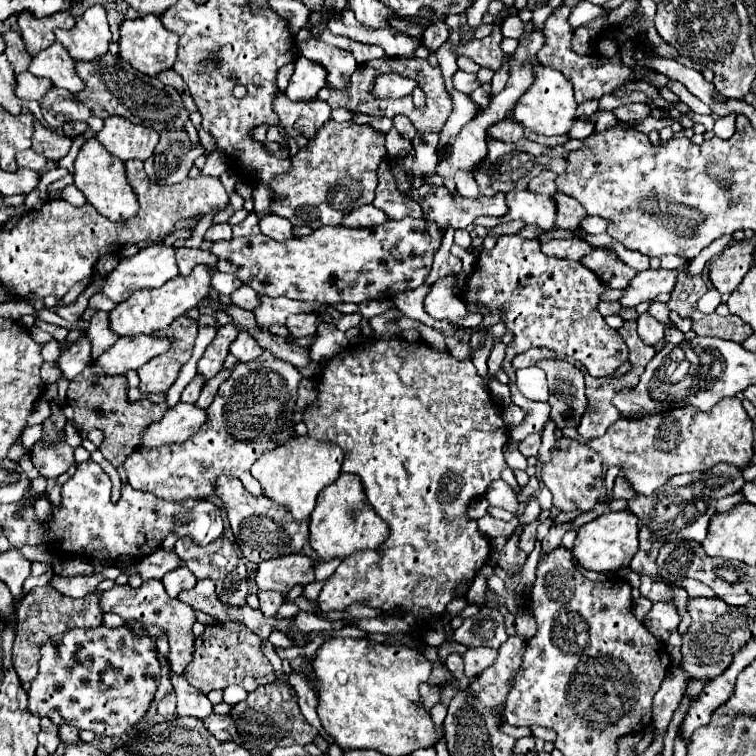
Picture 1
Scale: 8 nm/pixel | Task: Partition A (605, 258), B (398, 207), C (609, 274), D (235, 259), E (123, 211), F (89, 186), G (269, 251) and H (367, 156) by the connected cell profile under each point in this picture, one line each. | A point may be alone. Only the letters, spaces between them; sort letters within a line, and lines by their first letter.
A C
B
D G
E F
H

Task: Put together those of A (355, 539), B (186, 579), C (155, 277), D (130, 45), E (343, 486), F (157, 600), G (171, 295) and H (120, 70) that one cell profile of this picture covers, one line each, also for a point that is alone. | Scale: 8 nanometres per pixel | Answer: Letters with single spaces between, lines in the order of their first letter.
A E
B
C
D
F
G
H

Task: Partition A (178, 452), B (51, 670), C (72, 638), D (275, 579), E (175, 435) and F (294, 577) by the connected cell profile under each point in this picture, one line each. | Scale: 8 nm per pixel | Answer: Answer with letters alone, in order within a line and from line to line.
A
B C
D F
E

